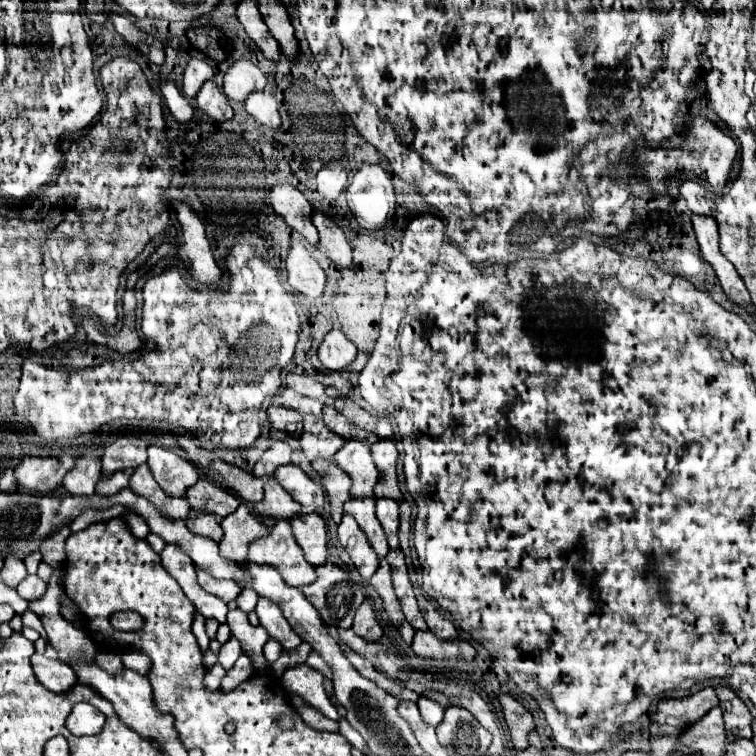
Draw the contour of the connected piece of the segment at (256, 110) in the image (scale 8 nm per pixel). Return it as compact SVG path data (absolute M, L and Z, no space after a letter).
M269 91L251 93L249 99L245 101L245 109L259 125L265 125L265 127L269 127L273 131L281 127L279 105L277 105L277 101L273 99L273 95Z

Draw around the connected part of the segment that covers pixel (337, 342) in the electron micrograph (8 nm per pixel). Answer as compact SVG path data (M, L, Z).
M333 329L333 331L329 331L325 335L325 339L323 339L317 355L319 355L319 361L329 371L343 371L355 359L357 347L339 329Z

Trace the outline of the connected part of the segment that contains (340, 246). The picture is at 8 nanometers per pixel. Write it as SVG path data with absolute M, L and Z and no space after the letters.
M315 211L313 215L313 225L319 231L319 243L317 249L327 255L333 263L337 263L339 267L349 269L351 267L351 247L345 239L343 229L325 213Z

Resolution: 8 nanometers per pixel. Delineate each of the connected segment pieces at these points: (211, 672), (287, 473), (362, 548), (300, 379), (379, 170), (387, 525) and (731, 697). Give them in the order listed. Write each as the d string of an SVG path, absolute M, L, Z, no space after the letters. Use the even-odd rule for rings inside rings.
M215 665L215 667L207 669L207 675L205 675L203 685L205 685L209 691L217 691L223 677L225 677L225 669L223 669L221 665Z
M283 465L273 473L273 477L303 507L307 505L323 507L325 495L321 485L315 483L299 465Z
M351 515L343 517L343 521L341 521L339 529L337 529L337 535L339 535L341 547L349 553L349 557L355 563L361 577L369 579L375 573L377 565L379 565L379 557L373 551L373 547L369 545L365 533L355 523L355 519L351 519Z
M290 373L287 377L287 385L301 395L314 398L324 405L332 406L335 402L325 393L325 387L318 382L313 376L298 375ZM327 399L327 401L324 401Z
M365 163L345 189L345 197L353 217L365 229L381 229L395 217L395 211L389 211L389 197L395 199L393 183L381 165Z
M377 499L377 519L381 521L389 547L399 549L397 529L399 529L399 503L393 499Z
M715 687L717 697L719 697L719 707L723 711L723 719L725 719L725 731L729 739L751 739L751 713L747 709L747 705L735 695L735 691L731 691L729 687Z

